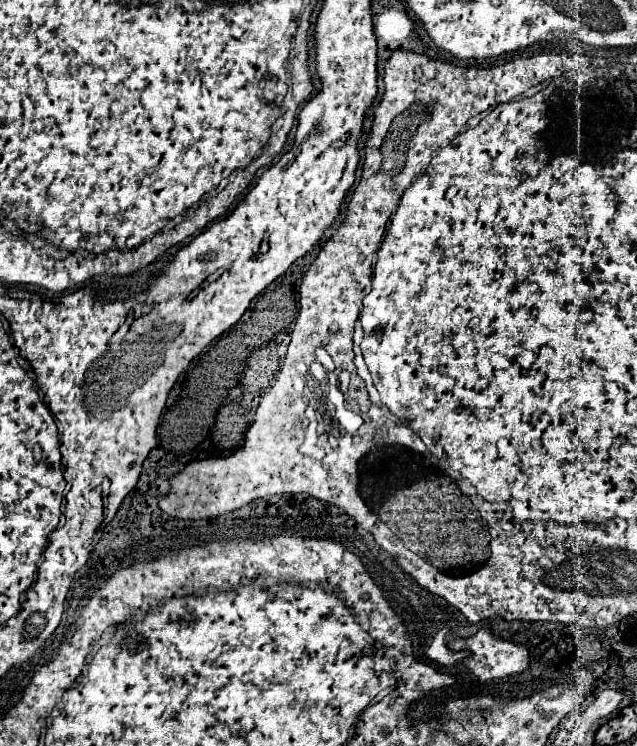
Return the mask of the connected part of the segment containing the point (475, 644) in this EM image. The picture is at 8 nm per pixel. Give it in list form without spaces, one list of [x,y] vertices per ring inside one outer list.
[[[481,628],[473,638],[457,638],[450,642],[454,651],[469,650],[473,652],[465,666],[481,680],[507,678],[511,674],[523,672],[529,666],[529,650],[511,640],[501,640],[489,632],[489,628]]]

